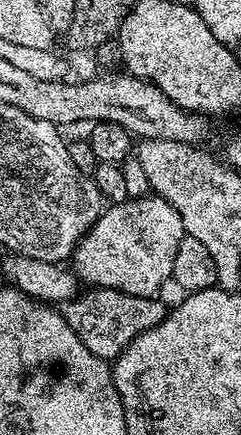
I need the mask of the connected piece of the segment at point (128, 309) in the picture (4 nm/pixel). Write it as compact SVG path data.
M93 288L88 292L90 294L78 293L77 297L64 303L63 313L75 336L79 336L79 340L83 340L87 348L100 358L116 359L118 353L131 345L142 330L150 330L163 317L163 309L157 300L136 298L122 290Z

